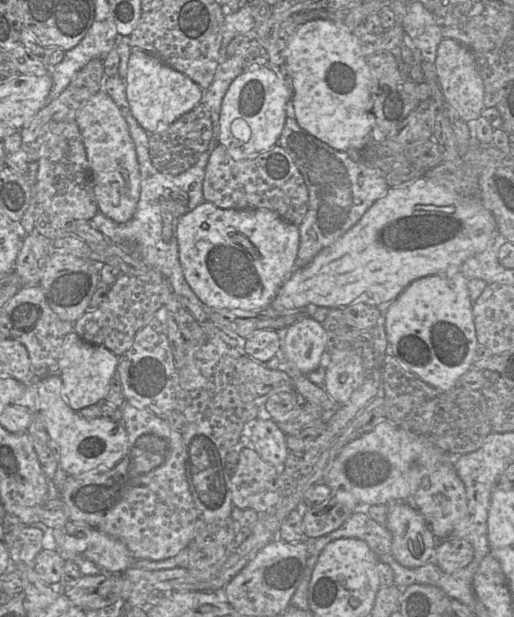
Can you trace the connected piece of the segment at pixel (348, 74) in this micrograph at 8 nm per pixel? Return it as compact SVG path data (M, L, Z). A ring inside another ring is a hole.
M316 19L299 26L286 48L284 64L293 80L292 106L298 125L331 148L348 152L361 149L371 140L375 116L371 98L371 76L367 58L352 31L331 20Z

